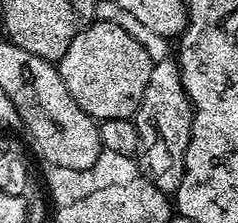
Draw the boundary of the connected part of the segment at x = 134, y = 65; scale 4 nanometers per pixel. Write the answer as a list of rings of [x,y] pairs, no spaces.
[[[95,19],[68,43],[68,51],[56,62],[68,95],[89,117],[101,123],[108,119],[130,119],[144,99],[148,75],[152,75],[151,50],[140,47],[124,27]]]

